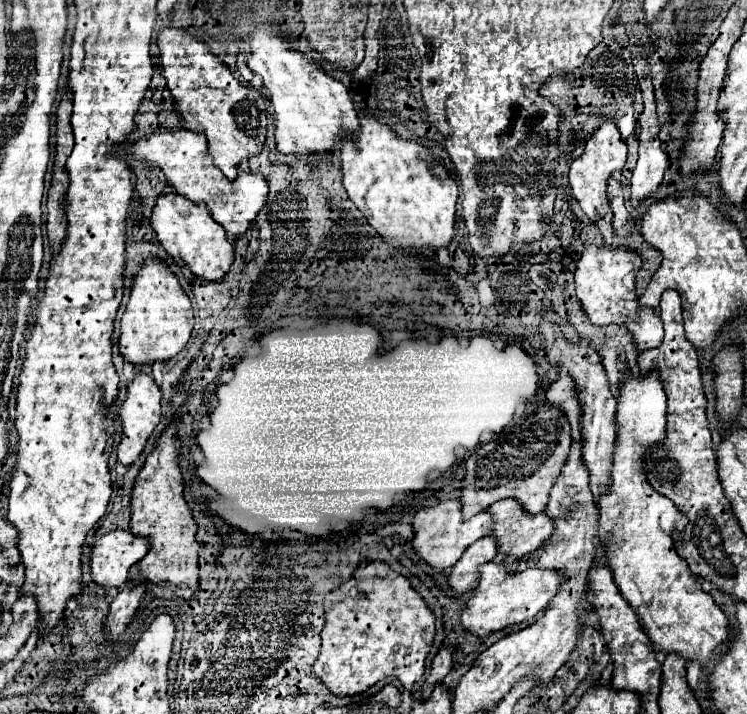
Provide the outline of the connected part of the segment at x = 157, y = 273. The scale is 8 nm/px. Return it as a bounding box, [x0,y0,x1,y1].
[120,260,194,366]

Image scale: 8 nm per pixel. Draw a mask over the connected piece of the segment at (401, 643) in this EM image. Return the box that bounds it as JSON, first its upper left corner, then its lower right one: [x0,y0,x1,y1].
[312,562,434,696]

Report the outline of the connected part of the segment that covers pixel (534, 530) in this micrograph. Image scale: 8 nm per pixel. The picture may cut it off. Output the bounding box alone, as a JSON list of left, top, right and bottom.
[488,500,554,560]

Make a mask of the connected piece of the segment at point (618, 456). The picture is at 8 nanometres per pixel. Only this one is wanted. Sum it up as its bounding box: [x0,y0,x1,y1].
[598,374,728,664]

